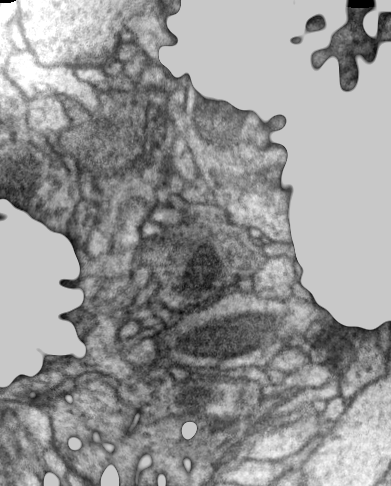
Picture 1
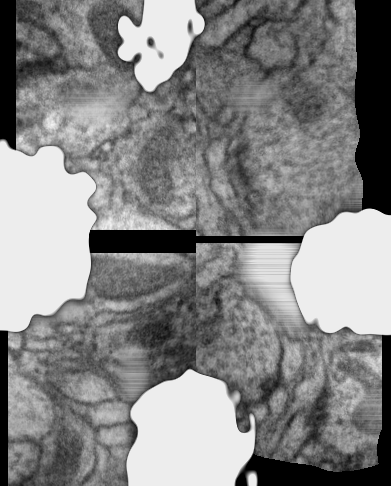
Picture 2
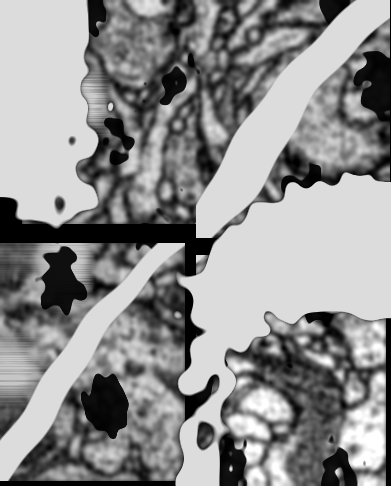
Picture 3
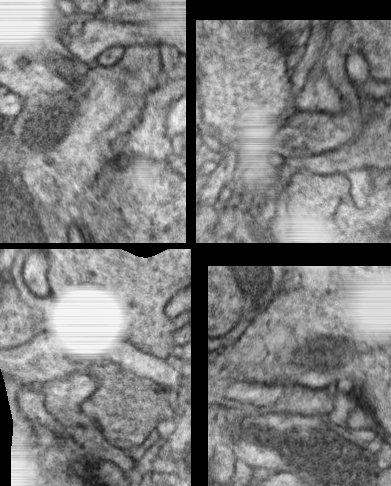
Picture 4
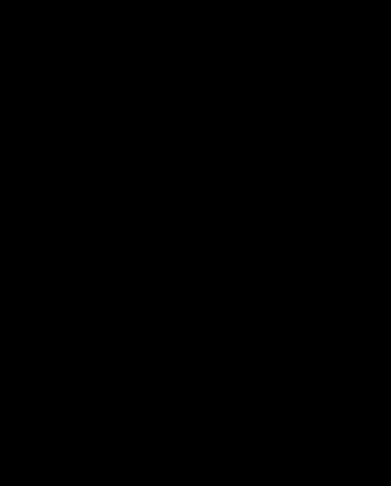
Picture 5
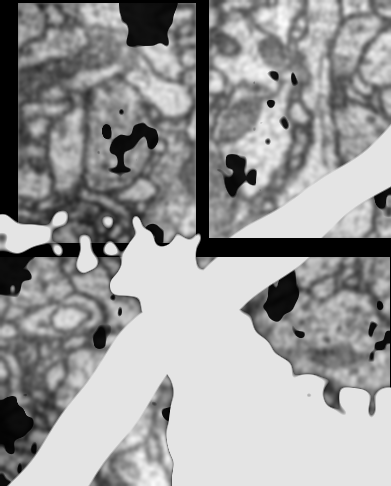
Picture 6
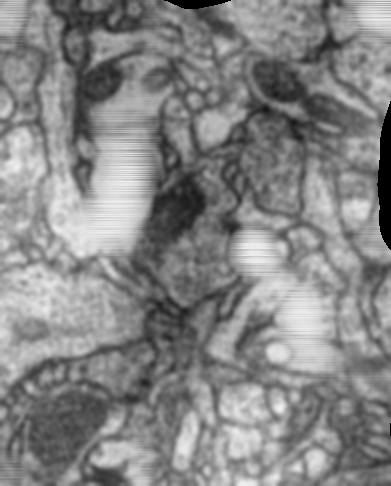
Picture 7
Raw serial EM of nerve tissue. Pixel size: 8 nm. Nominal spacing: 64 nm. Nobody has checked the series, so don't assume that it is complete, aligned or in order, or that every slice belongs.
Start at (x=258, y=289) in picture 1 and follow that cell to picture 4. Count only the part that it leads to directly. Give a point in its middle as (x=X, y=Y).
(x=316, y=276)

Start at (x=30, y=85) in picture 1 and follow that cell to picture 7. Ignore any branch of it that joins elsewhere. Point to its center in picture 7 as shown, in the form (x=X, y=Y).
(x=212, y=126)

